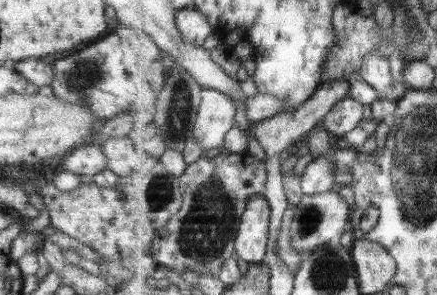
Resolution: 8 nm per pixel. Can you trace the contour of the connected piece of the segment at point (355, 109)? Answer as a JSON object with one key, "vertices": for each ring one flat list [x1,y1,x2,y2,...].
{"vertices":[[345,99,329,112,325,119,326,127,343,137,365,122,365,113,367,113,366,103,359,99]]}

